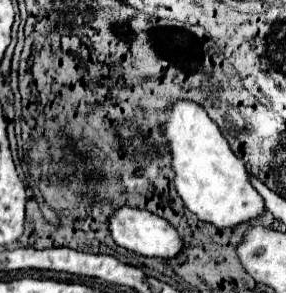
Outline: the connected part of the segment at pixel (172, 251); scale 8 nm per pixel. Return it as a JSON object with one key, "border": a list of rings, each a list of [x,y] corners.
{"border":[[[123,207],[123,209],[117,209],[111,217],[109,217],[109,231],[115,239],[115,243],[119,247],[125,247],[129,251],[135,251],[139,255],[145,255],[145,257],[157,257],[157,259],[173,259],[177,257],[185,243],[183,239],[179,237],[177,229],[161,219],[159,215],[153,215],[149,211],[141,211],[141,209],[131,209],[131,207]]]}

